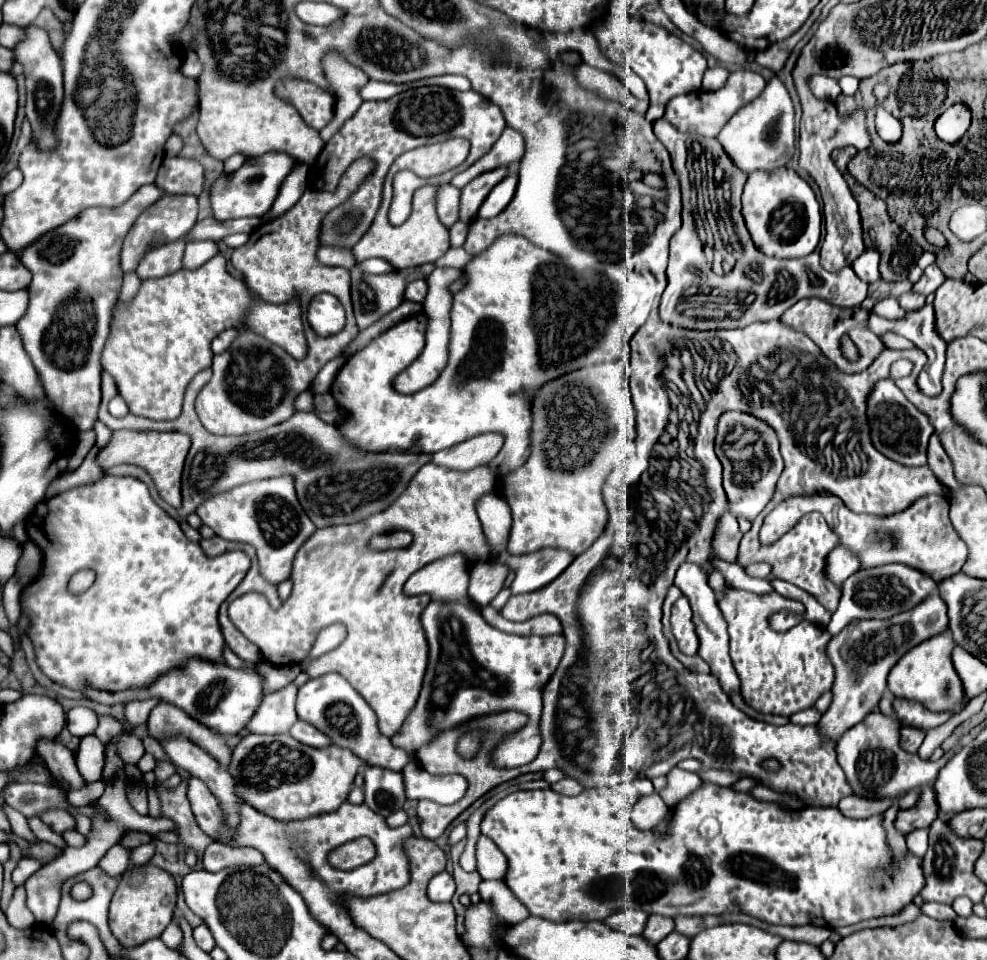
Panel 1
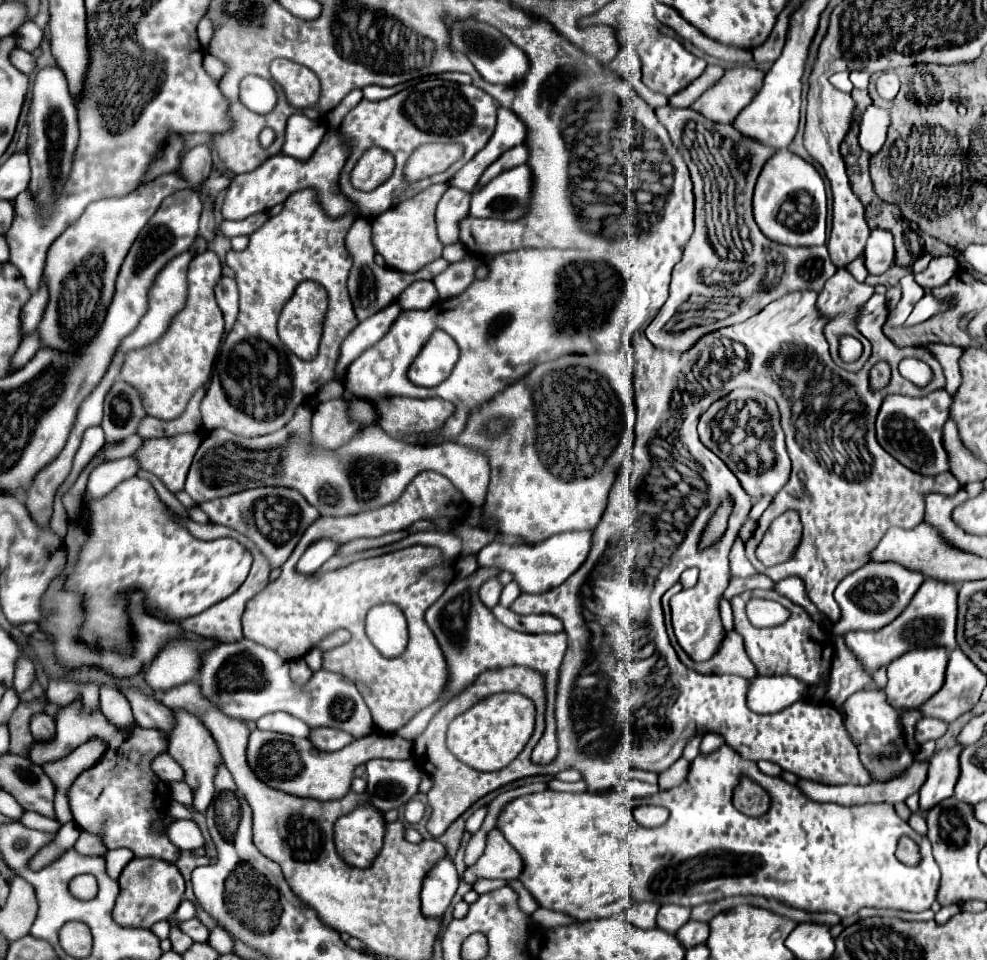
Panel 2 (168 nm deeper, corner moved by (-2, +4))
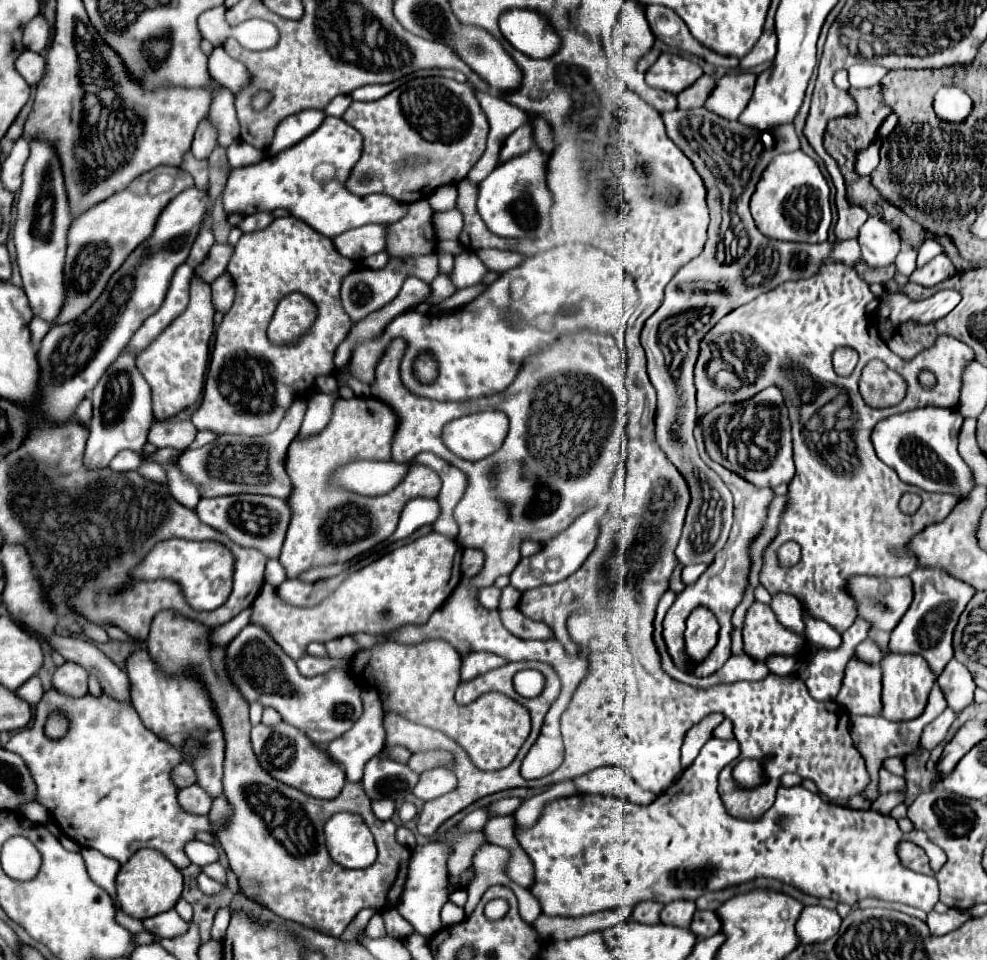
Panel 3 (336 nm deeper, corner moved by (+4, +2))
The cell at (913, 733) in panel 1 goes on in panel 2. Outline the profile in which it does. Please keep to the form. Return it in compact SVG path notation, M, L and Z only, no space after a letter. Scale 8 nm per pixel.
M924 718L918 722L916 726L916 742L922 746L928 740L938 740L946 734L948 724L942 720L934 720L934 718Z

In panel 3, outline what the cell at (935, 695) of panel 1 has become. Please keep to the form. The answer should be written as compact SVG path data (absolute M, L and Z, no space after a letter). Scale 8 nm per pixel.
M888 654L882 664L884 676L882 676L882 716L888 720L912 720L922 714L926 706L926 698L934 686L936 674L930 670L928 662L920 658L918 654Z

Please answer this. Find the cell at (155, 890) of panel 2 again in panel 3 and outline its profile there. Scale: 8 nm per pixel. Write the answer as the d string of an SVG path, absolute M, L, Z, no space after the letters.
M138 850L126 864L120 866L116 876L116 902L120 904L122 912L136 918L146 920L160 912L172 910L182 894L182 874L180 870L168 862L156 850Z

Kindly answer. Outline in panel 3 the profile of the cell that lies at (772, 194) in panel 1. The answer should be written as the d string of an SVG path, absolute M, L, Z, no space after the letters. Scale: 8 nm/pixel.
M802 150L790 152L790 154L780 154L776 156L768 168L764 170L760 182L756 184L756 190L750 200L750 212L756 222L756 228L774 240L786 240L786 242L824 242L828 238L828 228L832 222L830 214L830 202L828 202L830 190L826 184L826 178L822 176L818 164L808 158Z

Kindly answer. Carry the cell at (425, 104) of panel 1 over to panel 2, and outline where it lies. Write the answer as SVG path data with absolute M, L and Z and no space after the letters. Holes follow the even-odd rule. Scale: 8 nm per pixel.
M442 78L422 80L386 100L358 102L358 106L352 108L352 112L342 120L342 126L340 126L340 132L352 140L352 154L348 157L346 166L340 174L340 184L346 184L346 196L354 198L354 202L360 206L364 218L376 218L378 214L386 212L388 208L394 208L406 196L406 190L410 188L410 182L406 182L406 178L404 178L404 166L406 166L410 154L420 144L430 144L430 142L442 142L442 144L456 142L456 144L464 146L464 154L458 162L454 162L454 166L450 166L442 174L422 180L420 186L424 190L430 184L448 182L466 162L472 160L472 156L476 152L480 152L486 146L486 142L490 140L490 136L494 134L494 128L496 128L496 112L498 112L498 106L496 106L494 98L488 96L484 90L480 90L472 84L464 86L464 84L448 82ZM372 146L388 150L396 158L396 168L394 168L394 174L390 176L390 180L386 180L376 190L358 192L350 184L349 173L360 156Z

